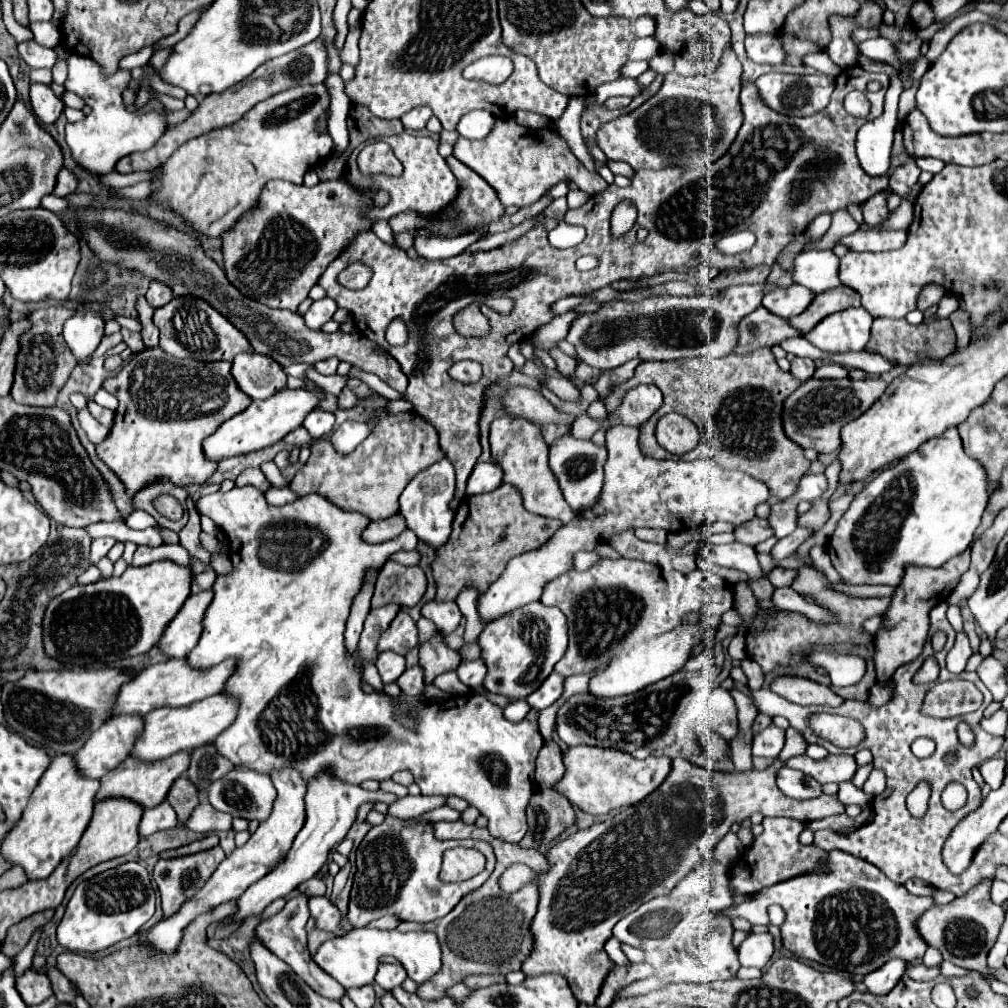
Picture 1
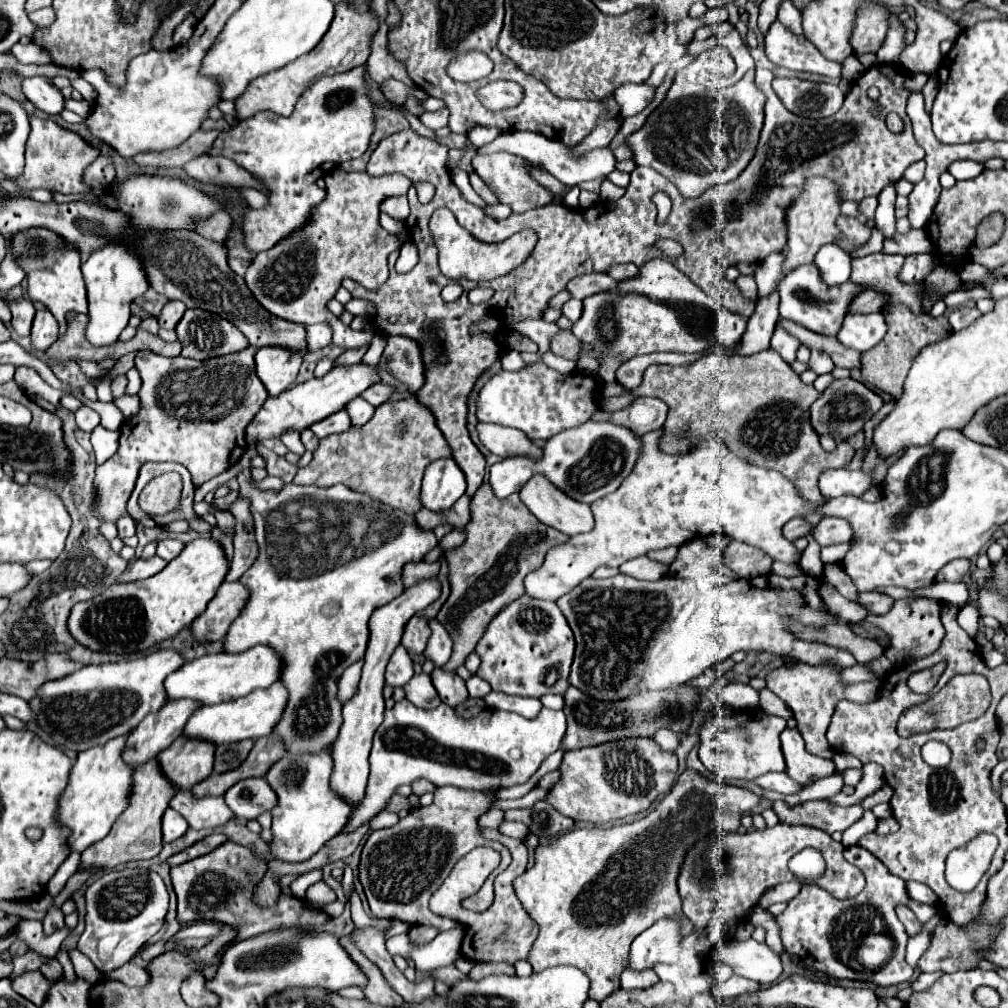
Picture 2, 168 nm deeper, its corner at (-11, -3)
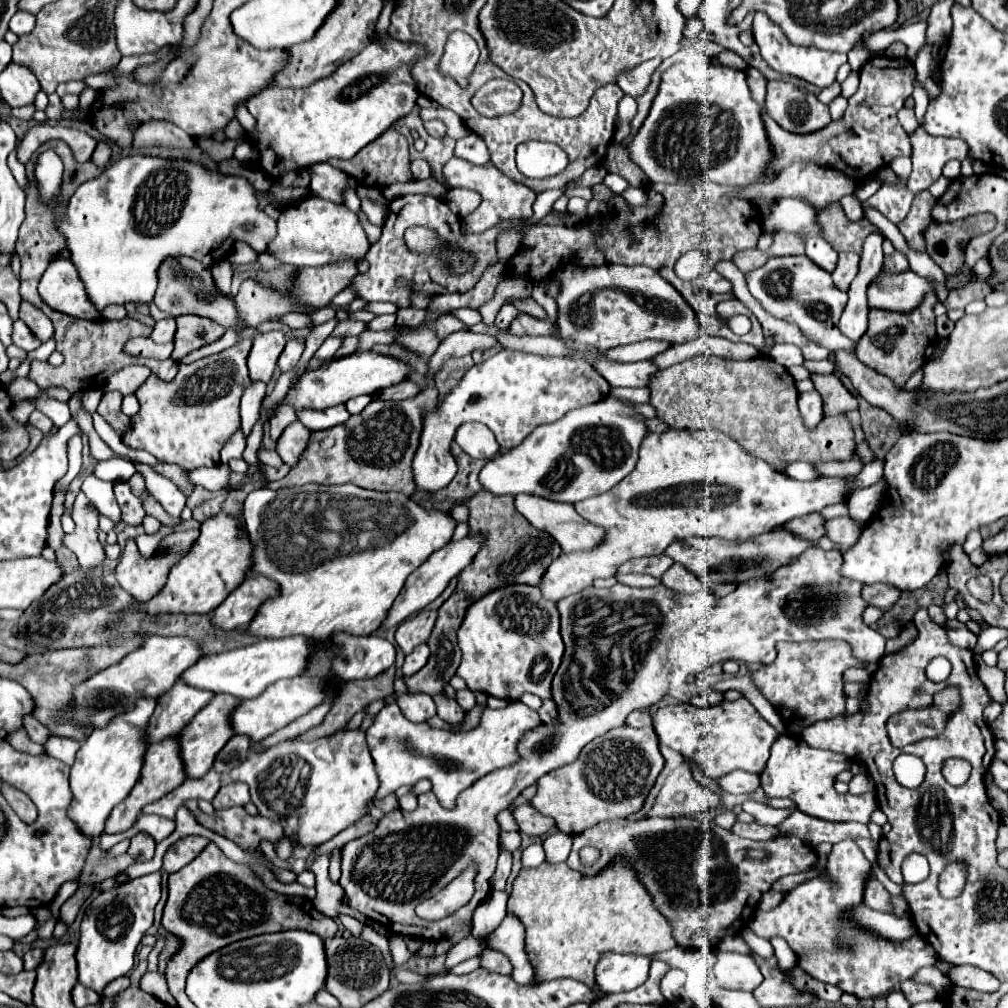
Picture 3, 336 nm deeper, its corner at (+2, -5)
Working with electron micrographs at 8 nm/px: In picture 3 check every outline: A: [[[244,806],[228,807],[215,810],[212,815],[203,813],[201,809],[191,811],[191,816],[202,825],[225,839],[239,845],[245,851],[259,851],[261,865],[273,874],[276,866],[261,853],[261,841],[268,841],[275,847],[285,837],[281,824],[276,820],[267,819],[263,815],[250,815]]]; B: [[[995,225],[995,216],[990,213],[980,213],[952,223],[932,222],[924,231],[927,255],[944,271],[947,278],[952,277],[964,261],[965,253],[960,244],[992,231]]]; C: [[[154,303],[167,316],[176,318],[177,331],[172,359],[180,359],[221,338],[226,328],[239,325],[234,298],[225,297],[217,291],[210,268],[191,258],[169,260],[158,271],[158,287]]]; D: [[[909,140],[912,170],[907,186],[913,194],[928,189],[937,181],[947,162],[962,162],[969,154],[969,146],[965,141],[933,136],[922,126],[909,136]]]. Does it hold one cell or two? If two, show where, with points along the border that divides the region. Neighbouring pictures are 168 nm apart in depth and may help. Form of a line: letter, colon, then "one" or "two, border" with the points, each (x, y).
A: one
B: one
C: two, border (176, 318), (180, 314), (198, 314), (219, 322), (225, 328)
D: one

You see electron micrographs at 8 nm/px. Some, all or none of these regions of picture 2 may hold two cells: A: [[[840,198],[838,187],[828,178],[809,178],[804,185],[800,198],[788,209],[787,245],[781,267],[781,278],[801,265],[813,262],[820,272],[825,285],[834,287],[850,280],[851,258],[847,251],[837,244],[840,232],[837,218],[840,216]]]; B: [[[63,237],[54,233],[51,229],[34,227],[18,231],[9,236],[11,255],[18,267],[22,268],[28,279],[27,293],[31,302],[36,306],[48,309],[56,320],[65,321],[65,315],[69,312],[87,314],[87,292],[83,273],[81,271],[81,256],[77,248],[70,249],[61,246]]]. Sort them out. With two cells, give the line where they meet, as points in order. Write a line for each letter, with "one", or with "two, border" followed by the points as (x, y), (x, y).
A: two, border (836, 244), (824, 244), (813, 256), (813, 261)
B: one

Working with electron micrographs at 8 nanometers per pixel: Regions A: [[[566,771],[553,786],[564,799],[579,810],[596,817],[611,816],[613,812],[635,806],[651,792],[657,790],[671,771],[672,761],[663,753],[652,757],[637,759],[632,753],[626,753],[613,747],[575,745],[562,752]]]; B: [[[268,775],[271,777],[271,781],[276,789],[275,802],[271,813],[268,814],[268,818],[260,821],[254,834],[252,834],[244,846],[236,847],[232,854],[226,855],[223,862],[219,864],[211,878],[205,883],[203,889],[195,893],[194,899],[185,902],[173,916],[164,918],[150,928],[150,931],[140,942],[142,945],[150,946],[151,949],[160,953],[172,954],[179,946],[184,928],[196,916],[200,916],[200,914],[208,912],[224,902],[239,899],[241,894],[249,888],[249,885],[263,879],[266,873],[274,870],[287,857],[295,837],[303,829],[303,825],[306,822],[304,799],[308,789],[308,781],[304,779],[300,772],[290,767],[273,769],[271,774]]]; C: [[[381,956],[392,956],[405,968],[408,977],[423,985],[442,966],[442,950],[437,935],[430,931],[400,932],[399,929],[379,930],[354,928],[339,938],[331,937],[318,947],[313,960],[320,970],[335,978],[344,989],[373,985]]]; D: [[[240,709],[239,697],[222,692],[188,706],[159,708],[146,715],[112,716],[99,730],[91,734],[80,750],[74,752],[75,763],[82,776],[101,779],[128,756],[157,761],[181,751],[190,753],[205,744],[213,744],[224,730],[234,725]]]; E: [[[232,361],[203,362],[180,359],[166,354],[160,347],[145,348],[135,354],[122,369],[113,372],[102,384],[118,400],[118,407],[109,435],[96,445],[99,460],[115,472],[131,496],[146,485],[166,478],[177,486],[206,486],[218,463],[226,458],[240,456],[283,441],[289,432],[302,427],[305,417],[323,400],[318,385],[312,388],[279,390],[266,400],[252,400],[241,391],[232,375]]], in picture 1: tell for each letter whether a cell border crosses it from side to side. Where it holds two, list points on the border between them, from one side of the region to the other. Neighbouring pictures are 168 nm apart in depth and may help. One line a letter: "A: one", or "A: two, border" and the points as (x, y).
A: one
B: one
C: one
D: two, border (144, 715), (143, 732), (132, 745), (130, 755)
E: two, border (252, 400), (241, 411), (224, 421), (203, 442), (204, 452), (218, 462)

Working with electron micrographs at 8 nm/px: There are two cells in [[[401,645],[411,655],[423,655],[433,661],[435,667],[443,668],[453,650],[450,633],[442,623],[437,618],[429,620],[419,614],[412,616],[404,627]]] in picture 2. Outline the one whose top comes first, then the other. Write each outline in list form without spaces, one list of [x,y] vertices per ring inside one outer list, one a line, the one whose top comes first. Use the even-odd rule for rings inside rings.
[[[419,614],[414,615],[403,629],[401,645],[411,655],[422,655],[426,649],[430,634],[429,619],[425,619]]]
[[[437,618],[430,619],[429,626],[431,634],[422,655],[424,658],[433,661],[435,667],[444,668],[453,650],[450,633],[447,633],[447,629],[443,628],[442,623]]]

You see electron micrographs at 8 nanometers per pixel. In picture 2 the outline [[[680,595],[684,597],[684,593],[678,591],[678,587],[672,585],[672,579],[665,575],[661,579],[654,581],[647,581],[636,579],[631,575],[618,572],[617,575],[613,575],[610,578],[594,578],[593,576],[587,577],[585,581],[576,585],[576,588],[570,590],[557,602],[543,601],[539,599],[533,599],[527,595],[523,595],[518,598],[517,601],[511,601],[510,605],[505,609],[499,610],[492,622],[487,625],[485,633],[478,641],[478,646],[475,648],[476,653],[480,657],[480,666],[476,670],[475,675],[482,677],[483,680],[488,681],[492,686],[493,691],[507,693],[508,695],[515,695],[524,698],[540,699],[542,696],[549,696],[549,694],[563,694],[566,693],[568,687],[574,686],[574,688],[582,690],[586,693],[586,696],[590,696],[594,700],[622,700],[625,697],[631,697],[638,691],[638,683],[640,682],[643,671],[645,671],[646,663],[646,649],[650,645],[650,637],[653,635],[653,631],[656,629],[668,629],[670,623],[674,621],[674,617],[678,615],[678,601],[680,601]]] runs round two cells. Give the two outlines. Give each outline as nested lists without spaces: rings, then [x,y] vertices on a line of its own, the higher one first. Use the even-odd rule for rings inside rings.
[[[618,572],[617,575],[604,579],[587,577],[576,588],[557,599],[558,608],[575,635],[575,654],[569,674],[570,686],[582,690],[594,700],[613,701],[633,696],[638,691],[638,683],[645,671],[646,649],[650,645],[652,632],[670,627],[670,623],[678,615],[680,595],[684,597],[684,593],[680,593],[678,587],[672,585],[672,579],[668,575],[647,581]]]
[[[527,595],[511,601],[505,609],[499,610],[475,648],[480,657],[480,666],[475,675],[482,677],[492,686],[493,691],[524,698],[540,699],[549,694],[566,693],[570,686],[569,674],[575,654],[575,640],[572,628],[558,608],[557,602],[533,599]]]

